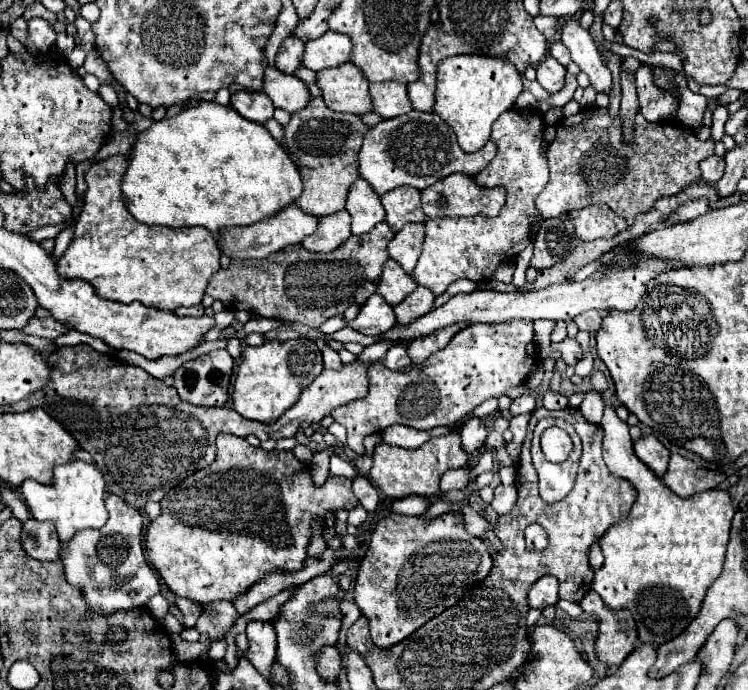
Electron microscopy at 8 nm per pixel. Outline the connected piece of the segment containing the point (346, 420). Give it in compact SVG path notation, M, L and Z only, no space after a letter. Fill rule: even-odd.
M513 319L509 323L497 325L469 325L461 333L453 335L453 339L441 351L433 353L421 365L409 365L405 371L391 371L383 363L373 363L367 371L369 391L365 397L349 401L337 409L333 409L333 419L347 429L347 447L357 455L363 455L363 437L371 433L381 433L389 425L407 425L415 429L431 429L437 425L453 425L471 413L477 405L491 397L507 395L511 387L517 387L527 379L533 365L539 361L535 331L531 319Z

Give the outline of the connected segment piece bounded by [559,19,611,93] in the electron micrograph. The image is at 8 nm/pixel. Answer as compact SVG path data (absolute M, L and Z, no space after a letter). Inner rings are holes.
M565 19L565 23L559 29L560 40L571 53L571 59L579 65L581 71L585 71L591 79L591 85L595 91L609 93L611 89L611 71L603 63L591 35L587 29L579 25L577 19Z

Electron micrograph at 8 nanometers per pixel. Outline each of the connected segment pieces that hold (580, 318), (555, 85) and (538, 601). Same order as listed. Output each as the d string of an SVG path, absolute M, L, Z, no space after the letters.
M585 311L581 315L577 315L573 321L577 323L579 331L589 331L591 335L597 333L597 329L601 327L601 313L599 311Z
M547 57L537 65L537 81L545 91L557 93L565 83L565 67L557 59Z
M543 575L537 579L529 591L529 607L545 609L549 605L557 605L559 601L559 583L555 575Z

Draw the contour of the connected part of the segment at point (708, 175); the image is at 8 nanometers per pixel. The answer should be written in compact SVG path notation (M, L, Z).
M711 155L705 161L701 161L701 179L707 181L707 183L711 183L711 185L715 185L721 179L723 171L725 171L723 157Z

